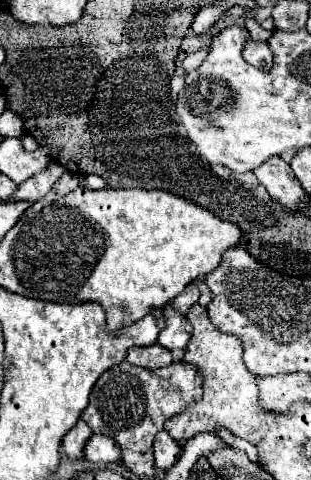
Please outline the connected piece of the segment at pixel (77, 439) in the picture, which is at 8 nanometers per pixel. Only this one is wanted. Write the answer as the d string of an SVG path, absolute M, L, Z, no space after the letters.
M82 419L76 423L74 429L70 429L64 439L62 439L62 451L66 455L70 455L74 461L82 459L82 445L86 443L86 439L90 439L92 431L86 423L82 423Z

